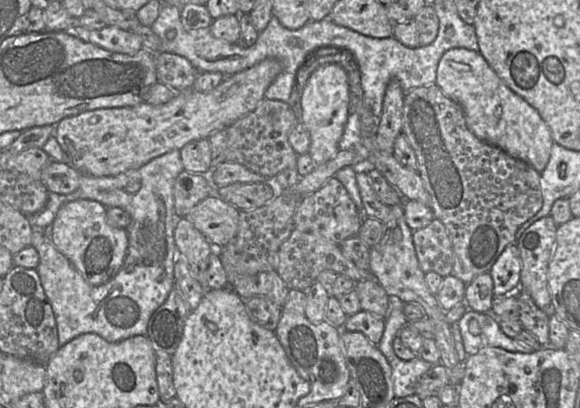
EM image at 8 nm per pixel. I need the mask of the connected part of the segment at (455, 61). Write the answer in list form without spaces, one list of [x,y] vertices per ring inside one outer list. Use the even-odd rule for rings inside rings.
[[[452,48],[441,57],[435,85],[463,110],[467,127],[480,140],[526,162],[541,173],[554,144],[551,132],[538,111],[513,92],[477,51]]]

